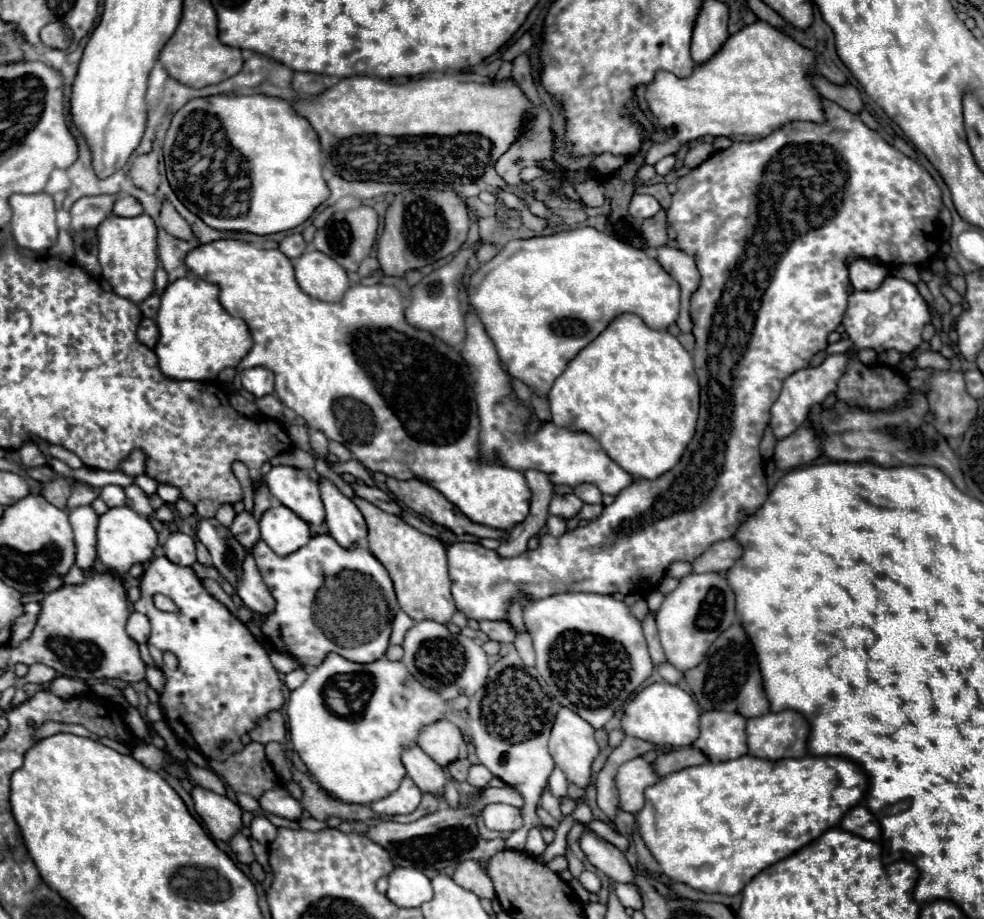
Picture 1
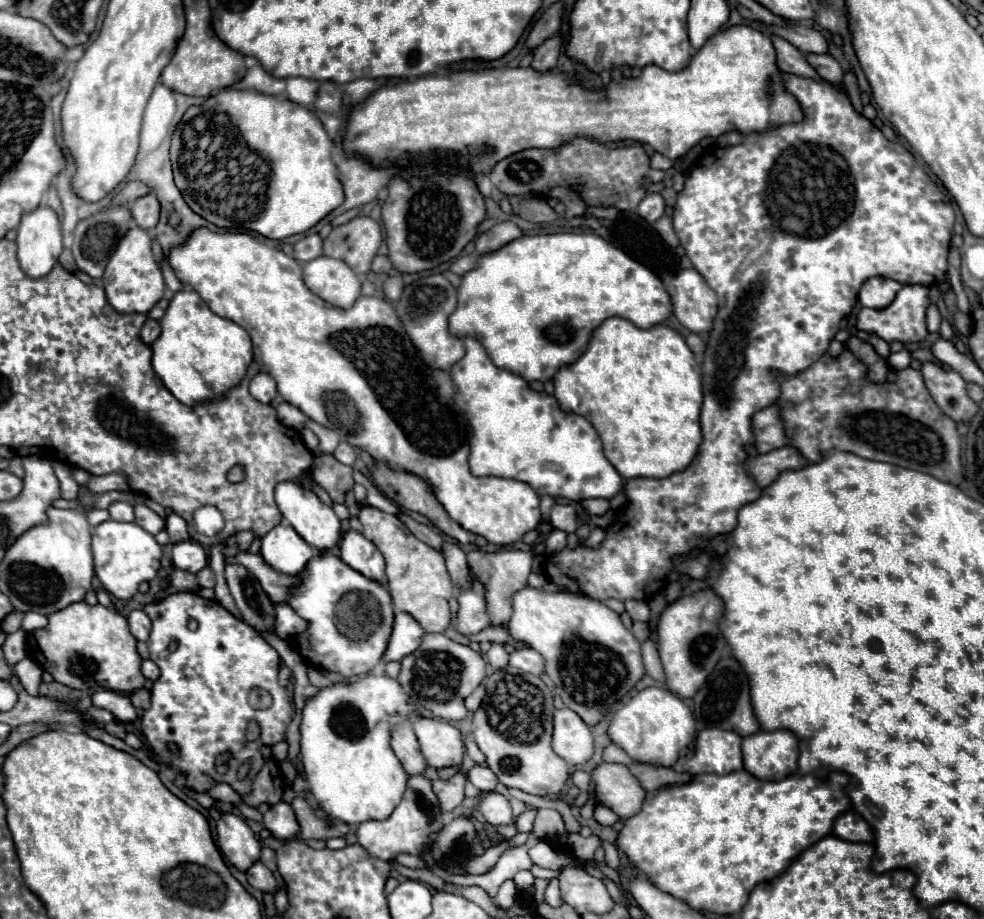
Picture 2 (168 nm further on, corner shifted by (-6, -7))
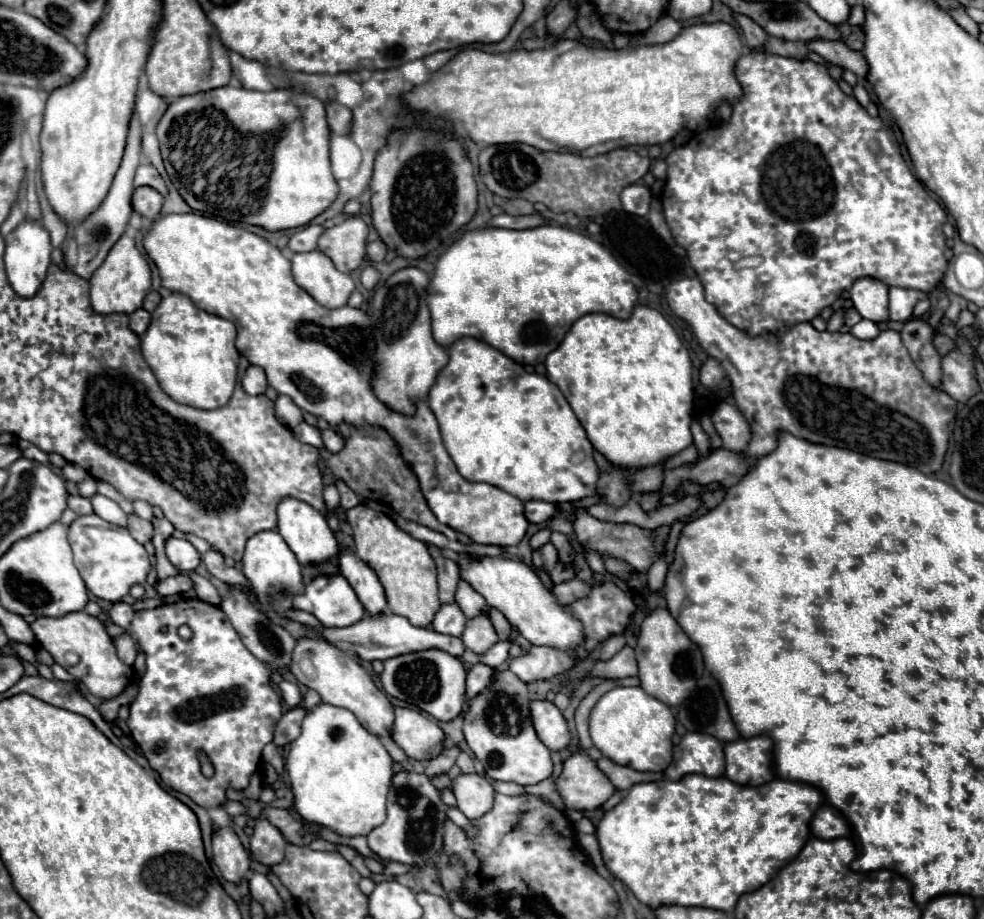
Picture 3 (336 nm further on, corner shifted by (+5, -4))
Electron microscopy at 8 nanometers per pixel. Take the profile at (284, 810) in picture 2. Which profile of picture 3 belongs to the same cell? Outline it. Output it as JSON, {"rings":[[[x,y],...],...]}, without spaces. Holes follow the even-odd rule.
{"rings":[[[257,821],[255,825],[255,833],[251,837],[251,855],[255,861],[259,861],[261,865],[277,865],[283,861],[285,857],[285,837],[279,833],[279,829],[271,829],[271,825],[267,825],[267,821]]]}

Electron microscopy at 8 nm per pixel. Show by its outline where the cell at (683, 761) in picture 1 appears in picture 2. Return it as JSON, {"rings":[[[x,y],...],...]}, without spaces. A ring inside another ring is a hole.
{"rings":[[[632,764],[630,770],[634,772],[634,776],[638,776],[638,780],[642,782],[642,786],[648,792],[658,790],[662,786],[670,786],[670,784],[680,784],[680,782],[692,780],[692,774],[688,774],[688,772],[674,772],[672,768],[654,766],[654,764]]]}

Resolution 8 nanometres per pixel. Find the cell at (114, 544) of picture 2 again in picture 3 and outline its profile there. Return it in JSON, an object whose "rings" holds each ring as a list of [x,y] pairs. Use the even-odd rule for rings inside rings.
{"rings":[[[81,515],[77,517],[67,531],[71,543],[75,565],[87,585],[87,589],[105,601],[121,601],[135,583],[145,583],[145,577],[151,569],[149,555],[141,543],[137,543],[127,529],[103,521],[99,515]]]}

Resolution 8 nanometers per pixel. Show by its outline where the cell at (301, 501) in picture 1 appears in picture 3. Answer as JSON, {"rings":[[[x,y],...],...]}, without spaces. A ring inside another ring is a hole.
{"rings":[[[283,499],[277,507],[279,513],[279,523],[277,523],[277,533],[285,539],[285,543],[289,545],[289,549],[295,553],[297,561],[301,565],[315,565],[315,563],[323,563],[329,557],[335,557],[339,553],[339,545],[337,539],[333,535],[333,531],[327,525],[327,519],[315,511],[311,505],[299,501],[299,499]]]}

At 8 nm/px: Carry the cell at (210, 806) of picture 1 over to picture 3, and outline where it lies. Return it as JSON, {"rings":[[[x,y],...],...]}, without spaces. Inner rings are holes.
{"rings":[[[223,827],[213,835],[213,861],[219,867],[225,881],[241,883],[241,879],[249,871],[251,859],[235,831]]]}

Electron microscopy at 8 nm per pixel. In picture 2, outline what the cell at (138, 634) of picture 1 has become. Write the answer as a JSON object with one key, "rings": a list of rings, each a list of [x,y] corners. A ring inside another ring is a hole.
{"rings":[[[134,610],[134,612],[130,612],[128,622],[130,622],[130,632],[134,634],[136,640],[142,640],[142,642],[148,640],[152,622],[150,622],[150,618],[148,618],[142,610]]]}

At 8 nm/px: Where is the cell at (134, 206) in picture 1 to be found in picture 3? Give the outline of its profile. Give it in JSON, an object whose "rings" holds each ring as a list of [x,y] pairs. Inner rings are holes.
{"rings":[[[137,187],[133,193],[133,209],[147,219],[157,219],[163,201],[165,197],[153,187]]]}

